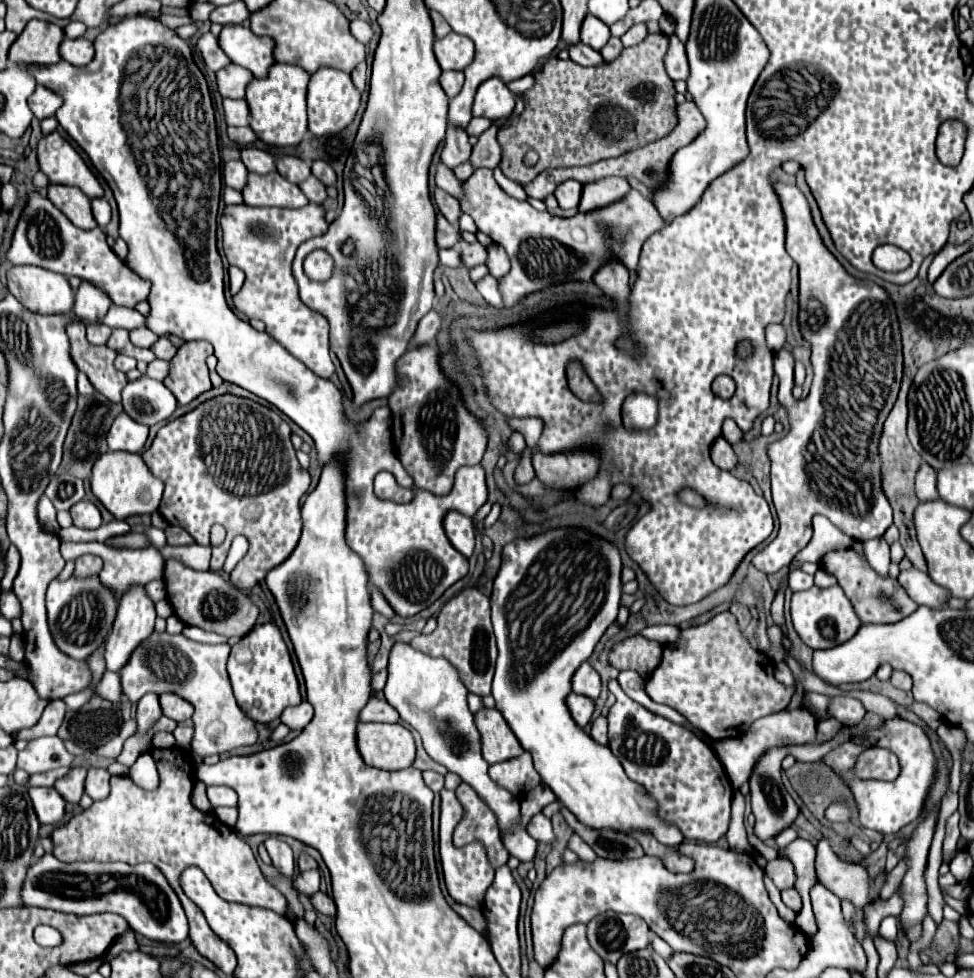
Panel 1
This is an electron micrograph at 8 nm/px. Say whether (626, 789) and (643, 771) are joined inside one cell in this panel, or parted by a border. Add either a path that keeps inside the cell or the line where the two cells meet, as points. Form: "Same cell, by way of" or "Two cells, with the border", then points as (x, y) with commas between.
Two cells, with the border (608, 746), (611, 752), (619, 759), (627, 776), (633, 782), (641, 784), (657, 801), (658, 815), (665, 822), (670, 823)

